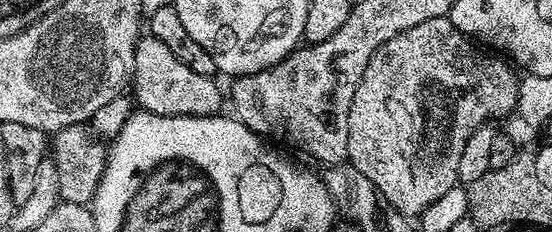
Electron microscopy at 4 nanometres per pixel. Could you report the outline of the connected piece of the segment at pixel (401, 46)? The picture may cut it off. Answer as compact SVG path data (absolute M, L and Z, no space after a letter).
M445 16L398 32L398 36L386 40L386 44L370 56L370 64L366 64L366 72L350 104L347 161L377 186L384 201L397 214L419 216L438 196L446 196L446 192L457 185L458 160L462 148L466 148L466 140L470 140L479 126L496 120L492 118L504 118L515 111L520 95L517 71L503 57L487 58L485 51L476 50L475 45L469 35L454 28Z

